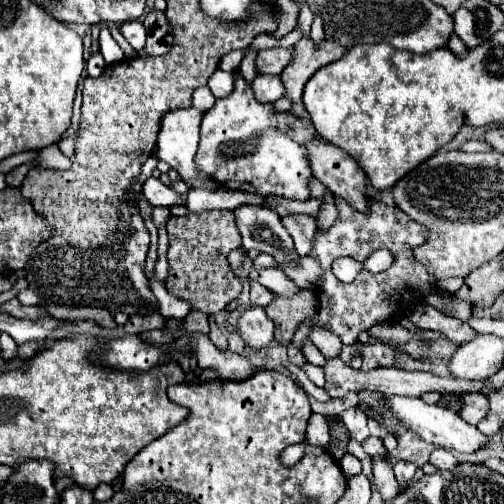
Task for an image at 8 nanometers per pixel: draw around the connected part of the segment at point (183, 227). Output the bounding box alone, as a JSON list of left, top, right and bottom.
[167,209,241,313]

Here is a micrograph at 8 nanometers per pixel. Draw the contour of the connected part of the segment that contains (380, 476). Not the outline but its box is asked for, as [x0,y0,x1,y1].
[373,457,399,501]

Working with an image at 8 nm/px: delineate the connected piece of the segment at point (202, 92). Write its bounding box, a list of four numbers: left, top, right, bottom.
[193,87,215,111]

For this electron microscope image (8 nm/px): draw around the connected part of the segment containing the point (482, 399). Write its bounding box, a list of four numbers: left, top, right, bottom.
[459,393,489,425]

